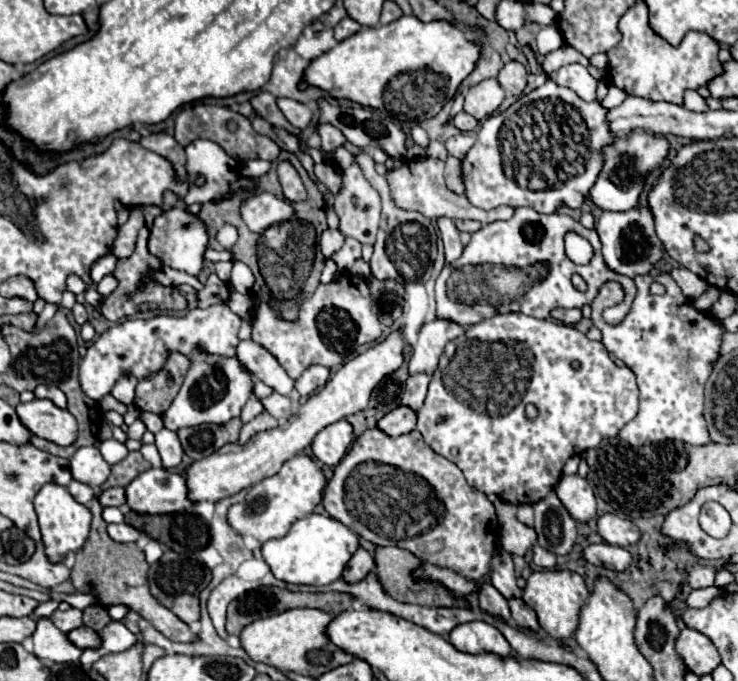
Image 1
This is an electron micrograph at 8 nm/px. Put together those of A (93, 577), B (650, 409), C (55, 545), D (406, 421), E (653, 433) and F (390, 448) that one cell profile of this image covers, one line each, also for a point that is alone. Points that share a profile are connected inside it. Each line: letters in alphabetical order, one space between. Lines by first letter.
A
B E
C
D
F

